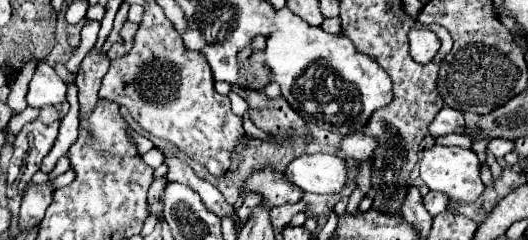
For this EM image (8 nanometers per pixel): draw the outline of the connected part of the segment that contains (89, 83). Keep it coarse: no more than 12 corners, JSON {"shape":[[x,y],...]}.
{"shape":[[91,48],[77,72],[81,114],[97,102],[109,56]]}

